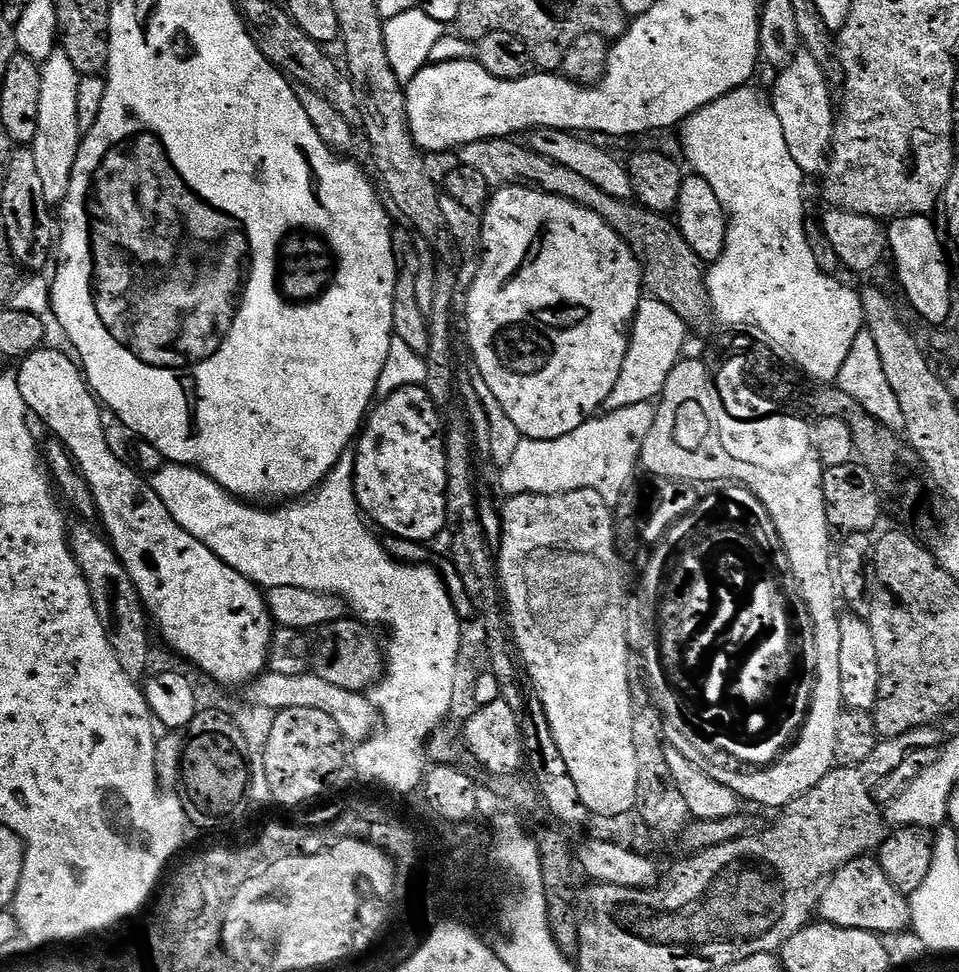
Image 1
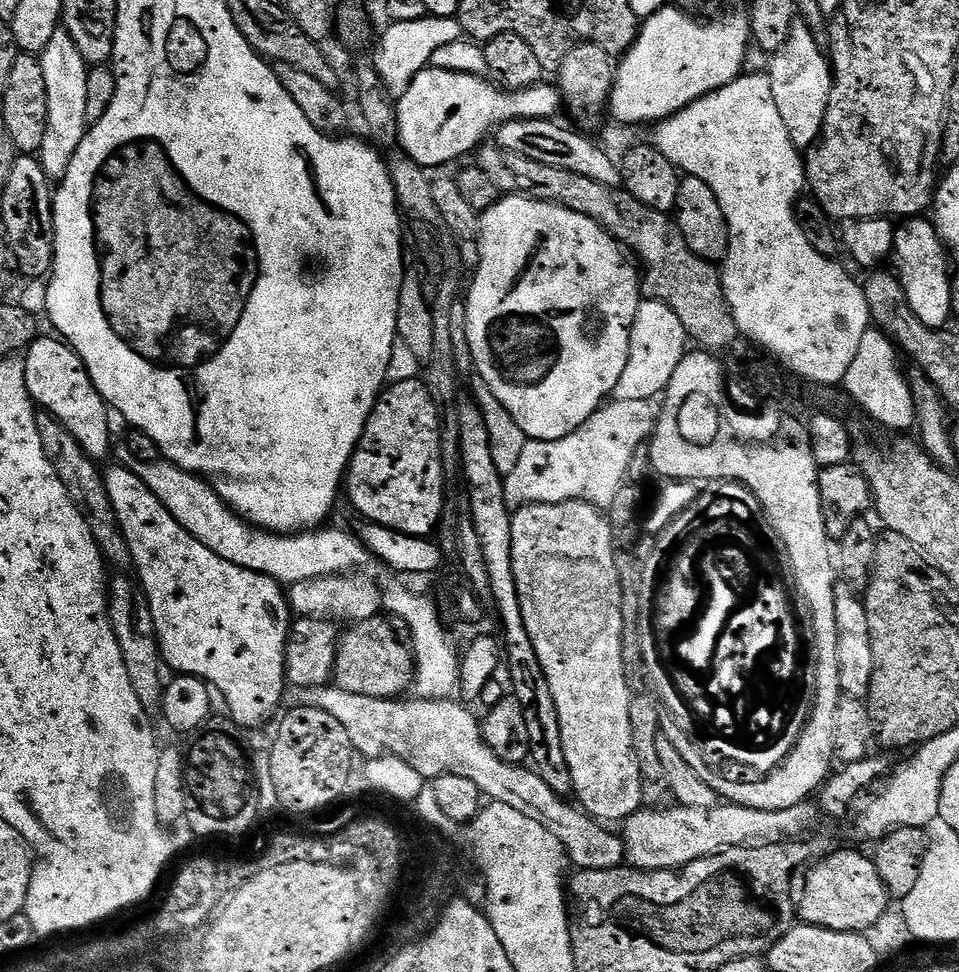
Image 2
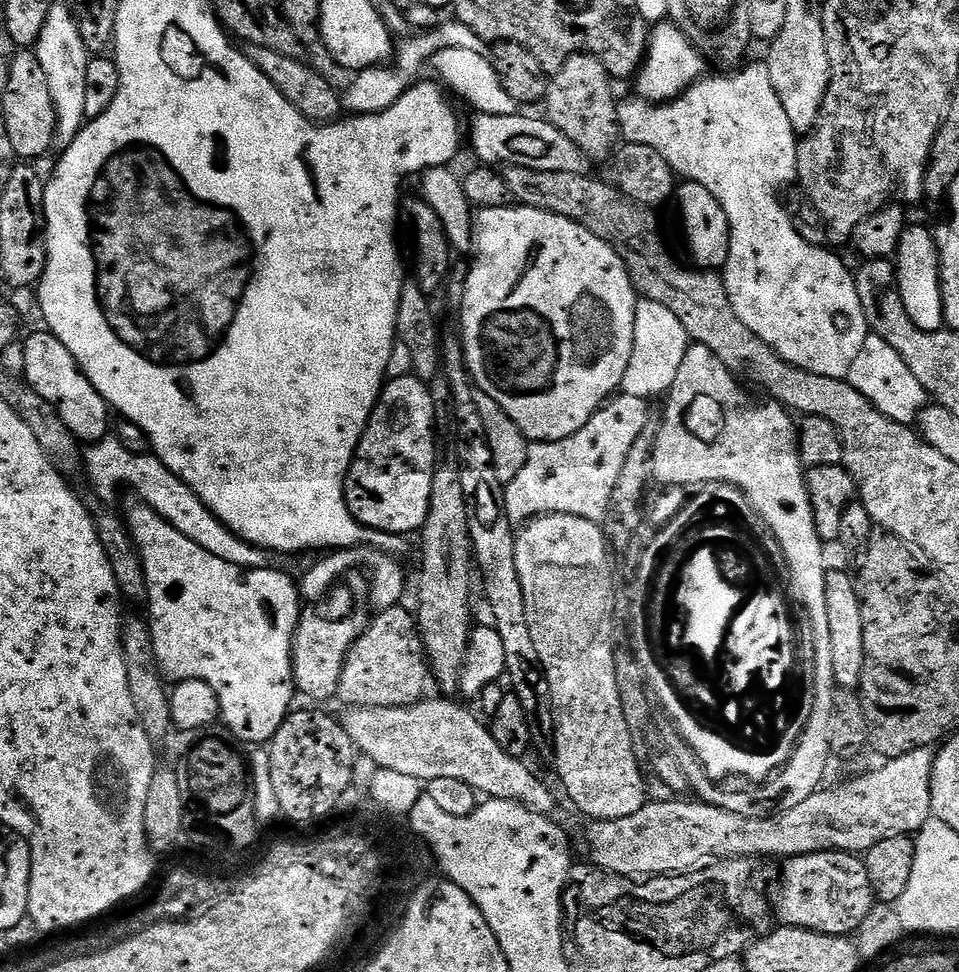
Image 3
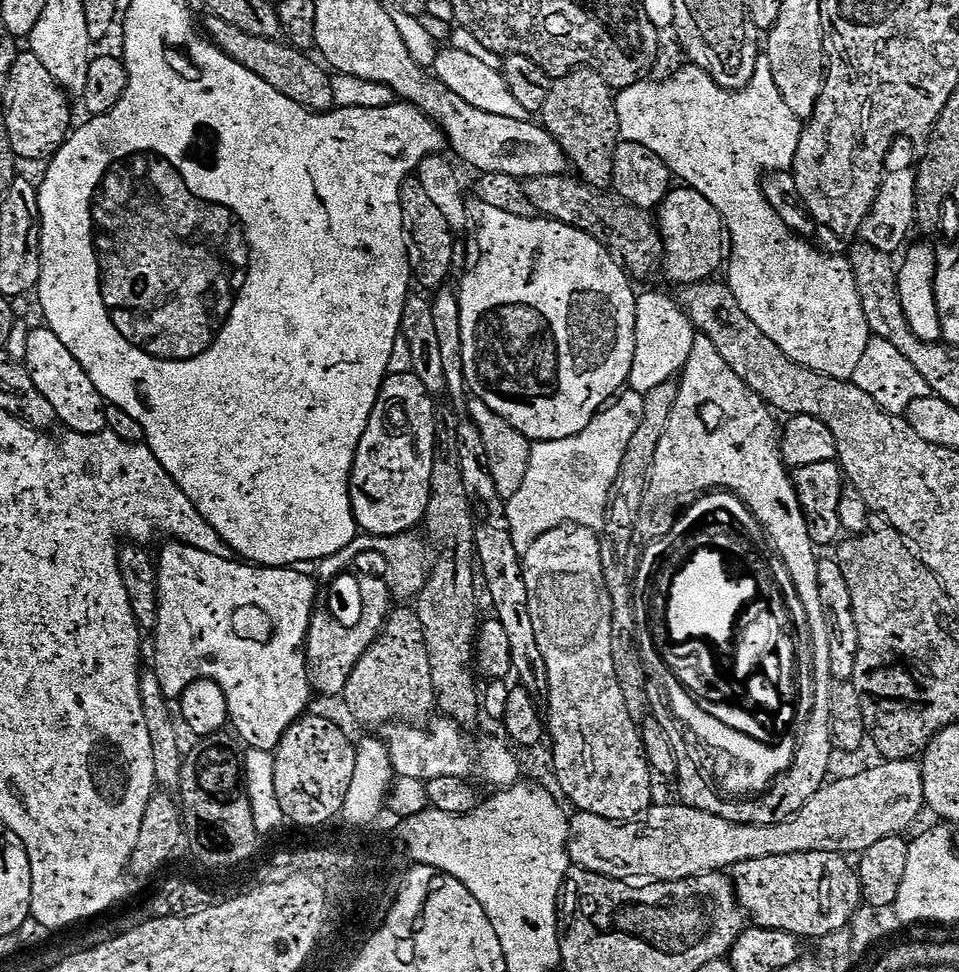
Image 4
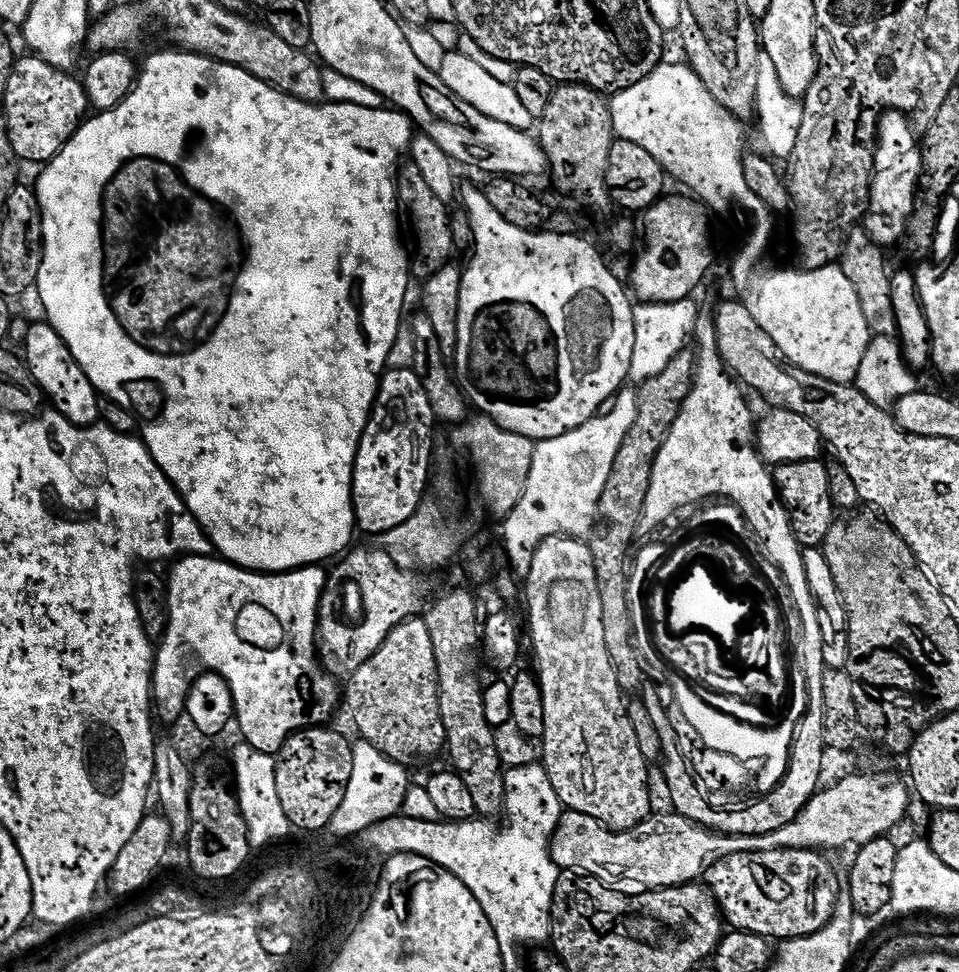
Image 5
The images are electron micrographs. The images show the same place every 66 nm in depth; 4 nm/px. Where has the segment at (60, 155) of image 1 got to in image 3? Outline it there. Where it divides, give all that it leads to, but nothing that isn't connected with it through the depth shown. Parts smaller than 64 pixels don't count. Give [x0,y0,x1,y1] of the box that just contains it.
[34,3,90,150]

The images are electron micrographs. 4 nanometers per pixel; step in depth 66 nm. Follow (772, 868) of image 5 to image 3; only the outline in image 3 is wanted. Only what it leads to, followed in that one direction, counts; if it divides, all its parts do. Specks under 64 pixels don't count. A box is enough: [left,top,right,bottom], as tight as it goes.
[774,852,874,937]

